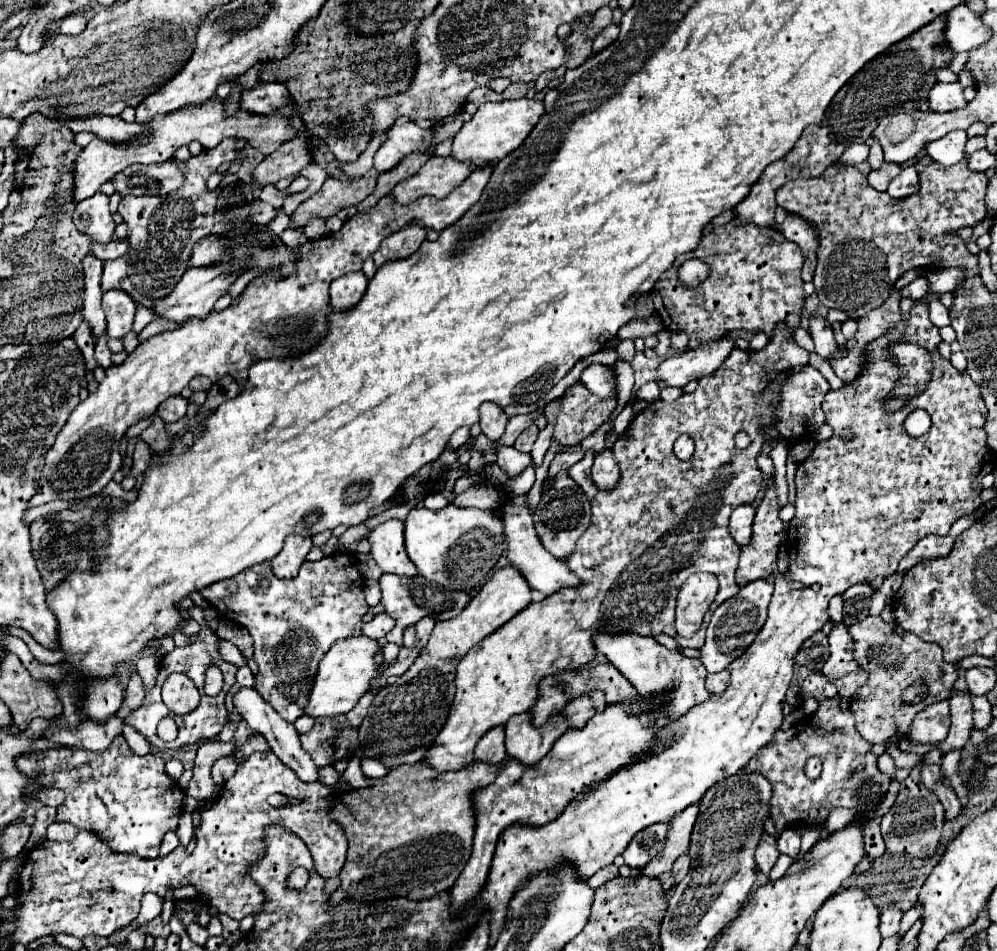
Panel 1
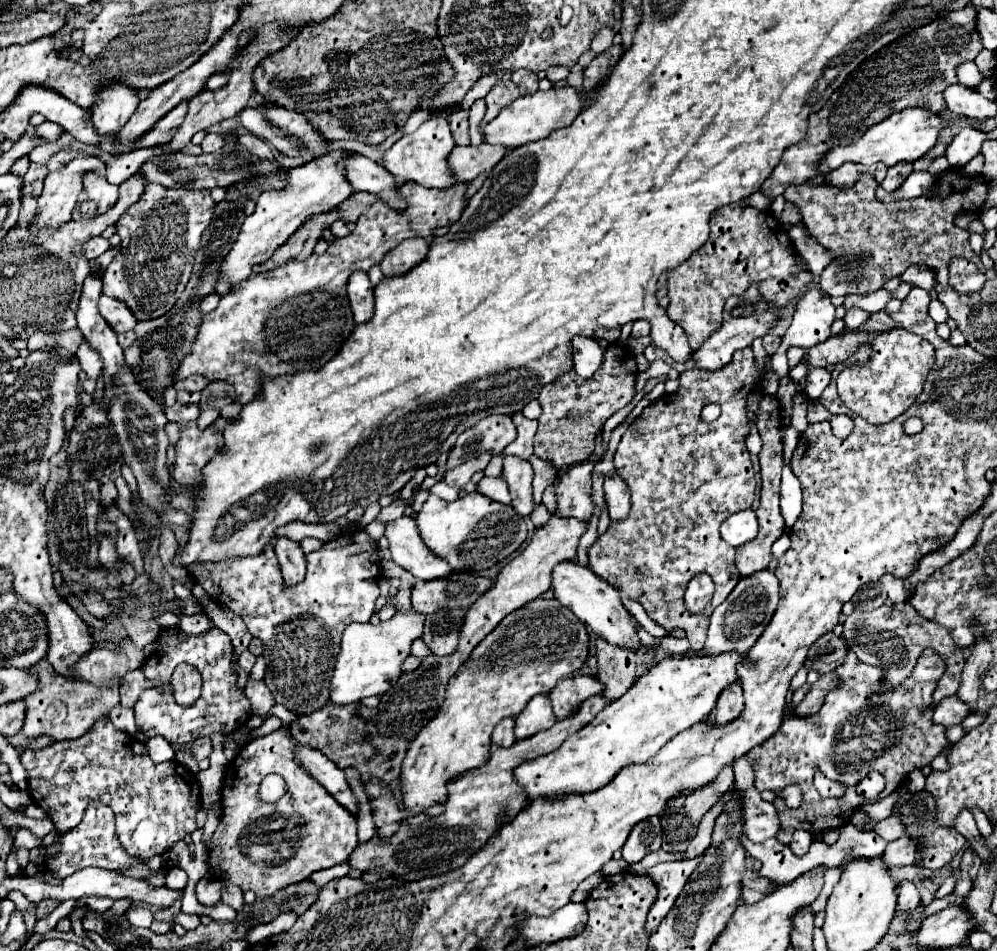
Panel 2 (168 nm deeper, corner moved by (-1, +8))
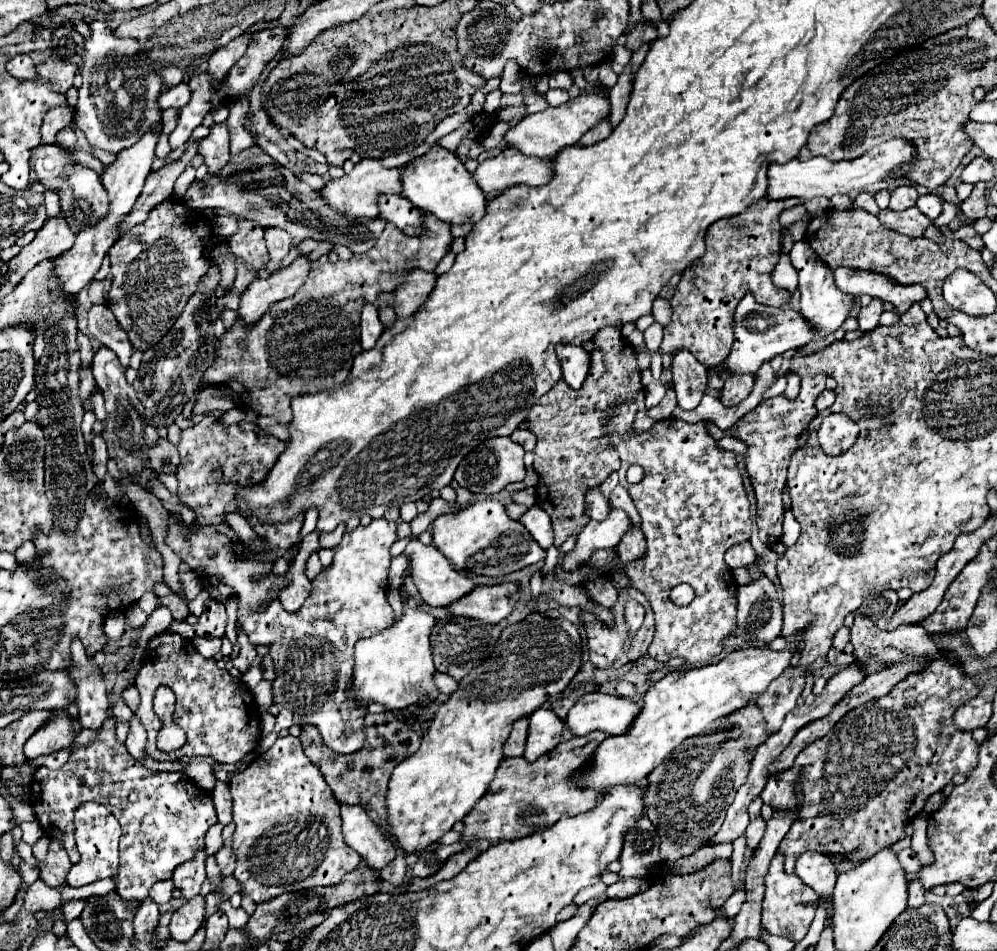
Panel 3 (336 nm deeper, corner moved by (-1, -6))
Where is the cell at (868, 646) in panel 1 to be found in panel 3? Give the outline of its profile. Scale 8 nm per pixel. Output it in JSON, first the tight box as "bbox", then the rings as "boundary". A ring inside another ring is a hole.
{"bbox":[850,614,956,668],"boundary":[[[856,614],[850,632],[852,632],[852,644],[854,644],[854,658],[860,664],[868,664],[872,668],[876,668],[880,664],[886,664],[886,666],[898,664],[898,662],[906,660],[906,656],[918,656],[920,660],[924,656],[934,656],[934,658],[948,656],[948,658],[956,658],[954,652],[942,654],[922,626],[902,626],[902,628],[898,628],[894,632],[888,632],[888,630],[880,630],[868,616]]]}

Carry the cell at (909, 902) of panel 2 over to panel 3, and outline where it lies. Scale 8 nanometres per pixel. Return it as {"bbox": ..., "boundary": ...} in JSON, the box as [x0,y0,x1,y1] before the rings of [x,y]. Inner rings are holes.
{"bbox":[910,880,926,908],"boundary":[[[914,880],[910,882],[910,908],[920,908],[926,900],[924,900],[924,894],[926,894],[926,888],[922,886],[920,880]]]}

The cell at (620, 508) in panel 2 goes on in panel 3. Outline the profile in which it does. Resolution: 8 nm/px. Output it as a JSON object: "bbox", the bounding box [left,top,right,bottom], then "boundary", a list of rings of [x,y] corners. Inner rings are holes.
{"bbox":[616,526,646,564],"boundary":[[[632,526],[630,532],[626,532],[626,536],[622,538],[622,542],[618,544],[616,550],[618,550],[622,564],[630,564],[630,562],[640,560],[646,552],[646,540],[644,540],[642,530],[638,526]]]}

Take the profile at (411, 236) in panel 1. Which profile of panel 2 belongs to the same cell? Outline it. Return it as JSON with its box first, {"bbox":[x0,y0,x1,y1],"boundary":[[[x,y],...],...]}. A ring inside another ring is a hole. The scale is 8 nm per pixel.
{"bbox":[380,236,428,276],"boundary":[[[420,236],[408,238],[384,256],[384,260],[380,262],[380,268],[382,268],[384,276],[402,274],[402,272],[410,270],[412,266],[416,266],[418,262],[422,262],[426,252],[428,252],[428,240],[426,238],[420,238]]]}

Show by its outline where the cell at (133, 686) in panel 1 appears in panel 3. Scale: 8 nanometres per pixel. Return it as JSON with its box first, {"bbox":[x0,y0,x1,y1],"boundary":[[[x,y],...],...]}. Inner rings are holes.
{"bbox":[122,686,140,712],"boundary":[[[134,686],[126,688],[126,690],[122,692],[122,698],[126,700],[126,704],[128,704],[128,708],[130,708],[132,712],[136,712],[136,710],[138,710],[138,704],[140,704],[140,694],[138,694],[138,690],[136,690]]]}

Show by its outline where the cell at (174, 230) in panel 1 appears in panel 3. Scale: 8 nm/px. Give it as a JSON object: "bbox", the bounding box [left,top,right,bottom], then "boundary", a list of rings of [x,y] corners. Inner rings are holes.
{"bbox":[108,198,210,352],"boundary":[[[168,198],[150,210],[146,222],[130,228],[110,248],[114,278],[108,306],[136,350],[144,352],[152,348],[170,332],[186,302],[196,292],[200,278],[206,276],[210,268],[204,252],[210,240],[208,232],[210,226],[198,212]]]}

